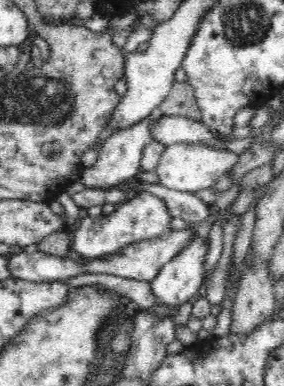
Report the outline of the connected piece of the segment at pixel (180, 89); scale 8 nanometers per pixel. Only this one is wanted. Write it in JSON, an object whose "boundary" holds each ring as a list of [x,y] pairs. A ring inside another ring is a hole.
{"boundary":[[[175,81],[159,109],[166,116],[186,117],[192,120],[201,120],[202,118],[202,112],[198,108],[194,90],[187,81]]]}

